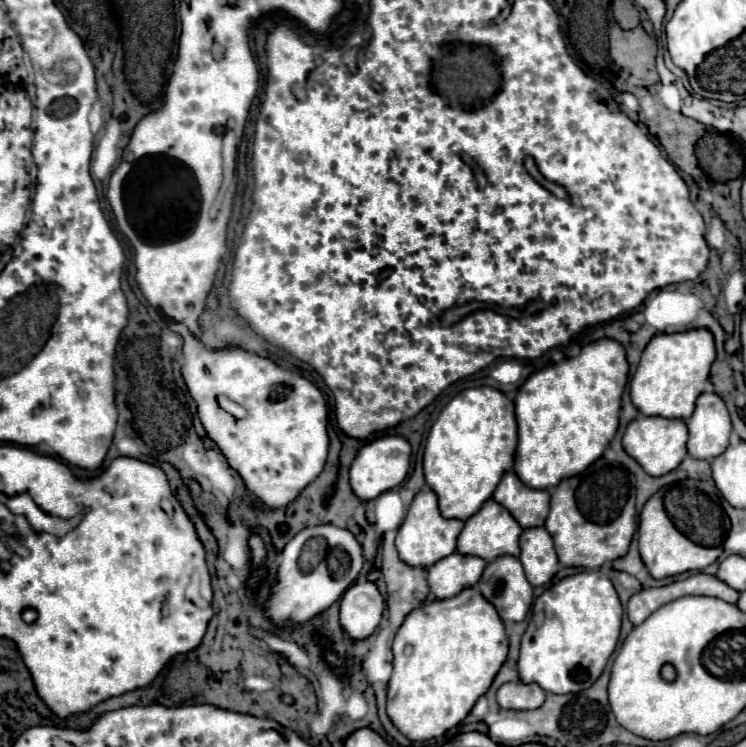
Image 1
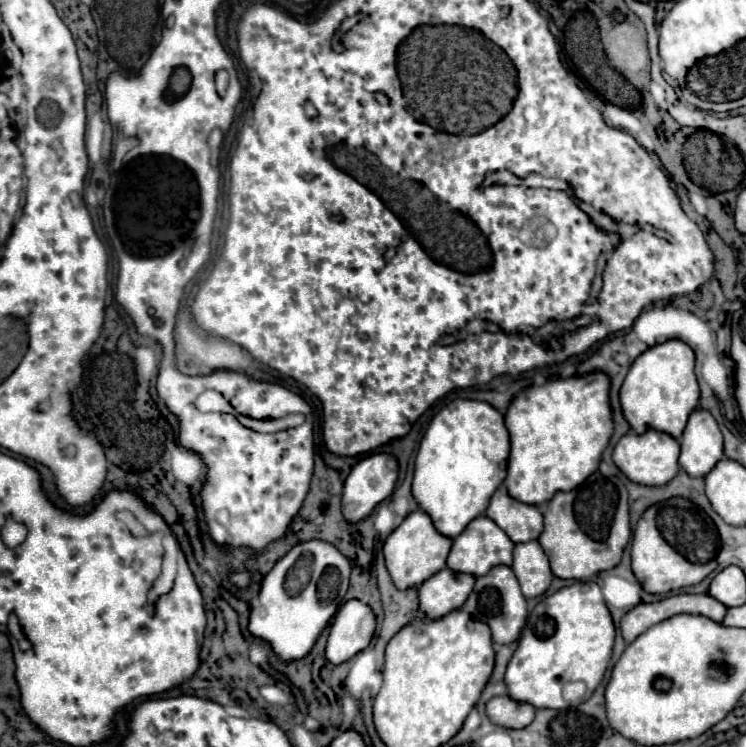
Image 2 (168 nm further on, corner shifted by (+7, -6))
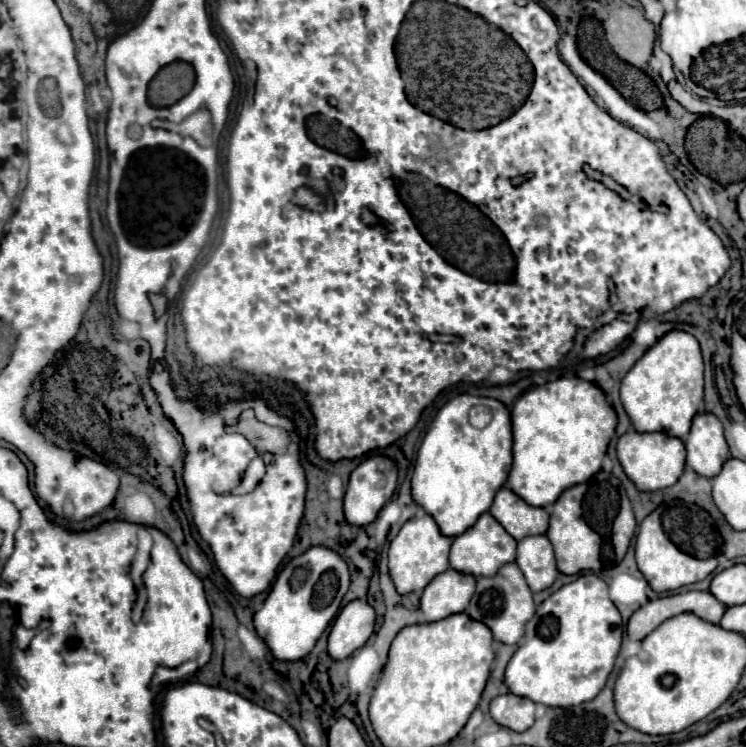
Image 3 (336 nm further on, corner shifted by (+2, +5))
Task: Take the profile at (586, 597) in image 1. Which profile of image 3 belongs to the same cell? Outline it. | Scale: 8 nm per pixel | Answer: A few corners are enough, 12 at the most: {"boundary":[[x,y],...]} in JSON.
{"boundary":[[582,574],[536,608],[512,694],[576,706],[604,688],[622,616]]}

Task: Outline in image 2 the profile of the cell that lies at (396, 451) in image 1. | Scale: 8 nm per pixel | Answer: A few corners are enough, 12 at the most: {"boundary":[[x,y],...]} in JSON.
{"boundary":[[363,457],[343,489],[343,517],[363,521],[397,483],[397,459]]}

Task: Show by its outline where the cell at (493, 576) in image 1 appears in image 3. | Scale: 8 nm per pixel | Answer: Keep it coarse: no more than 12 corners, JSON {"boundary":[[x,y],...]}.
{"boundary":[[516,562],[476,580],[468,614],[516,644],[534,616]]}

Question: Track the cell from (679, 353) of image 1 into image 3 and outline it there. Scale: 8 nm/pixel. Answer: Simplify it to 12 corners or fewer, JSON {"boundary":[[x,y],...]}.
{"boundary":[[664,334],[620,398],[636,432],[680,440],[704,396],[698,340]]}

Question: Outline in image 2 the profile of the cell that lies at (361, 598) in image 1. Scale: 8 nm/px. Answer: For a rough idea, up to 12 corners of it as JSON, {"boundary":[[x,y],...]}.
{"boundary":[[351,599],[331,623],[325,647],[339,665],[363,651],[375,633],[369,605]]}

